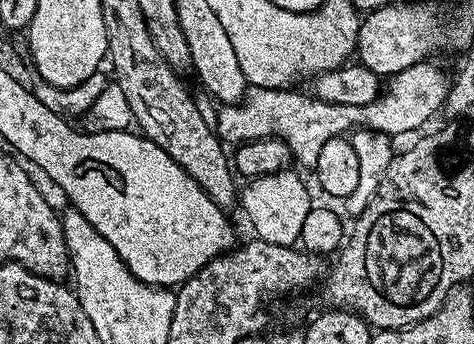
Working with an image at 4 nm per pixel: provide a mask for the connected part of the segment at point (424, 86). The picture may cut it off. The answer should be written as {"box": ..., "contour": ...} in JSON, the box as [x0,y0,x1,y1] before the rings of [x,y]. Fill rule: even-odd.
{"box":[353,62,449,138],"contour":[[[424,62],[417,66],[409,66],[409,70],[401,70],[386,81],[385,91],[373,102],[359,106],[353,112],[353,129],[372,128],[386,136],[398,138],[406,132],[418,133],[423,123],[431,115],[442,109],[449,87],[449,76],[446,76],[435,62]]]}

